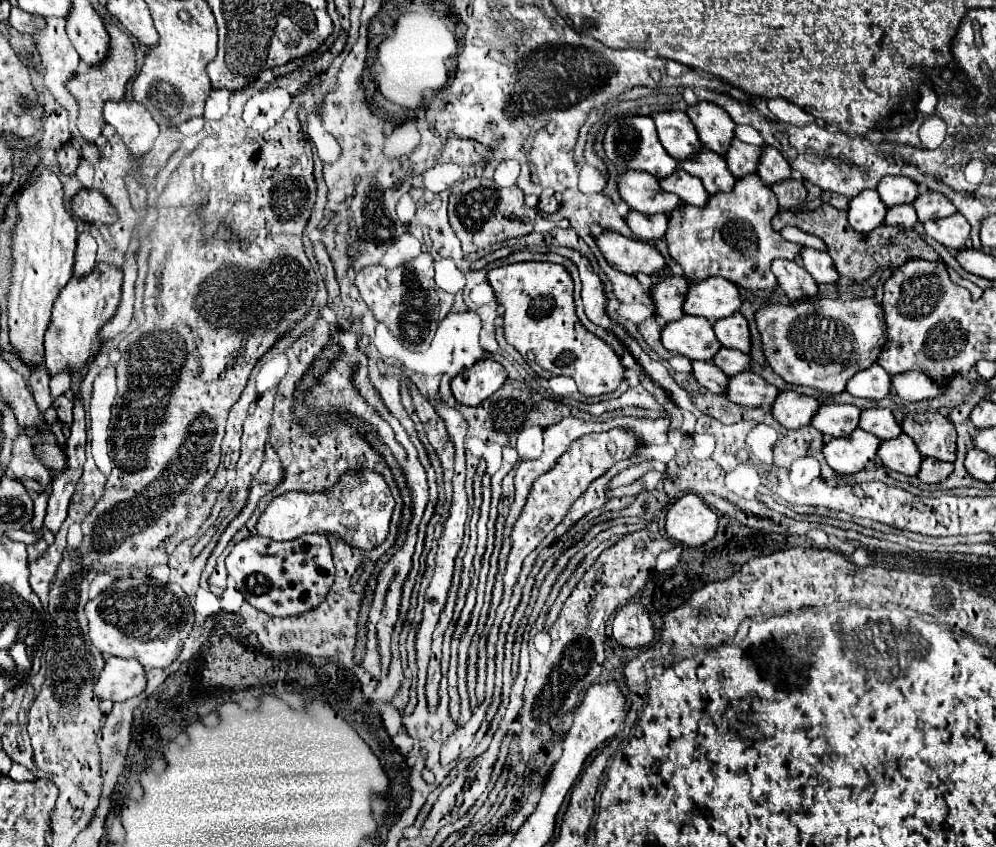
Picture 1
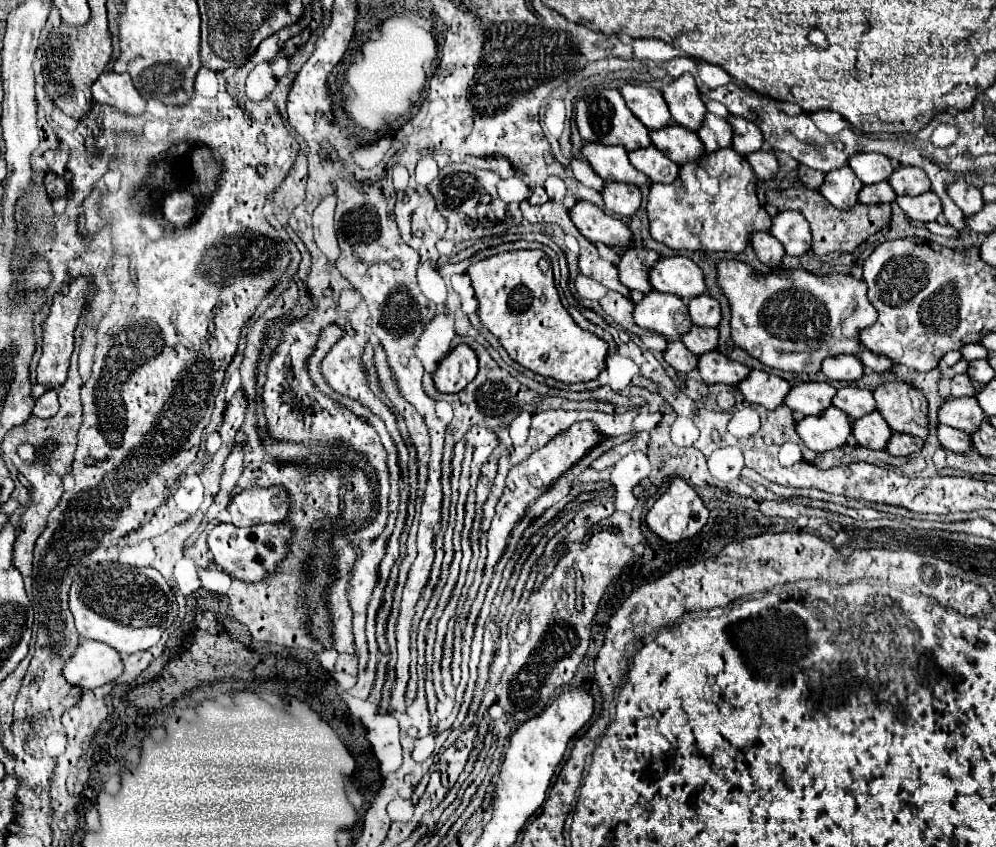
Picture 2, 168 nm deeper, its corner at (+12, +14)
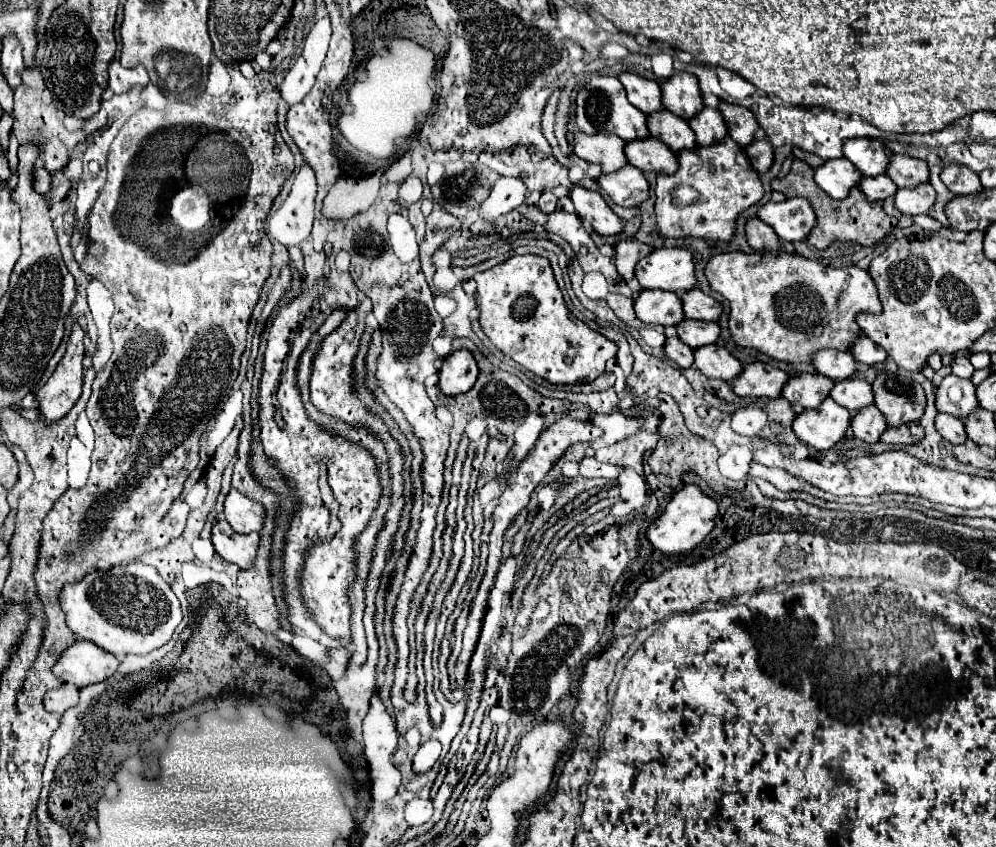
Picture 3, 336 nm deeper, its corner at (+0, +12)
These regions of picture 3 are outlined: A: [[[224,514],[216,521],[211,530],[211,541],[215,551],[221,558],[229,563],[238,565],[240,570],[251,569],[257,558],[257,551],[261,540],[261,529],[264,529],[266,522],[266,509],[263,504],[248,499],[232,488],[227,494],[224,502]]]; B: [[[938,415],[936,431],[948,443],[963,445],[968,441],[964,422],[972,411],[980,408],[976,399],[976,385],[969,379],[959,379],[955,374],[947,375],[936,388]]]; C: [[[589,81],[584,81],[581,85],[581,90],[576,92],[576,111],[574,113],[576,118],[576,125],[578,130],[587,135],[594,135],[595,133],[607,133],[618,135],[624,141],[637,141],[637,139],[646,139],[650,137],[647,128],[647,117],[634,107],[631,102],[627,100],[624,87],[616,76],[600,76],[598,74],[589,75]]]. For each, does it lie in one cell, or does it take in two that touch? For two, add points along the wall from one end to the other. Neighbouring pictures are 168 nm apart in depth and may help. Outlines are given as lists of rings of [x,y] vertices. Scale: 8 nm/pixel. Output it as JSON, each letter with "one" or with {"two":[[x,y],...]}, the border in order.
{"A":{"two":[[222,517],[236,532],[259,532]]},"B":{"two":[[938,412],[945,412],[956,416],[963,422]]},"C":"one"}

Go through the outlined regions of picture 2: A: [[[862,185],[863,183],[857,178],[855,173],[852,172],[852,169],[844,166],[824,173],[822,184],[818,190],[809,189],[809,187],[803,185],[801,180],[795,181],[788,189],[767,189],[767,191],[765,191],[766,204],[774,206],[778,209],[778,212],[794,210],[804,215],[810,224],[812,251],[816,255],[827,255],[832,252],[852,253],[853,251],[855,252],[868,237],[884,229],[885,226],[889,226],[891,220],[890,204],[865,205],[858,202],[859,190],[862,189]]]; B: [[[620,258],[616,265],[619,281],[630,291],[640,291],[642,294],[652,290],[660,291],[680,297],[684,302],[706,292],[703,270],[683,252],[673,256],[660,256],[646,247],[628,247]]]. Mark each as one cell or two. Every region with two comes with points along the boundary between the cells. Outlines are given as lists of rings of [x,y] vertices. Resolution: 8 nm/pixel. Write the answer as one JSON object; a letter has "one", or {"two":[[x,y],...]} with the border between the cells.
{"A":{"two":[[818,189],[838,208],[849,208],[857,202]]},"B":{"two":[[660,256],[647,270],[648,283],[652,289]]}}

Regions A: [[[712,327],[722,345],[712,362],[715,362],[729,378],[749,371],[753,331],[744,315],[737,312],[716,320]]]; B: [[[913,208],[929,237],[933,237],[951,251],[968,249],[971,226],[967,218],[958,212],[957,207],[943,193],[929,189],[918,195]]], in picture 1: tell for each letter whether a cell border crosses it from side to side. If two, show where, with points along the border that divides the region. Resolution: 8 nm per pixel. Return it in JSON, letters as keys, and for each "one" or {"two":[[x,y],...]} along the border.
{"A":{"two":[[722,346],[738,348],[749,354]]},"B":{"two":[[958,212],[940,218],[922,223]]}}

